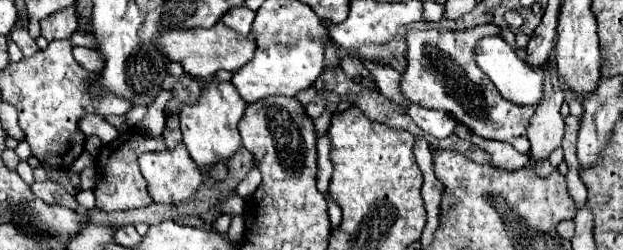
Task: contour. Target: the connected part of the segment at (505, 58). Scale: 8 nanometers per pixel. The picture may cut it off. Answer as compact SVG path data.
M484 37L482 41L478 41L474 57L478 67L490 77L500 95L510 103L522 107L522 105L538 105L544 99L544 77L534 69L530 69L524 61L520 61L514 49L502 37Z

